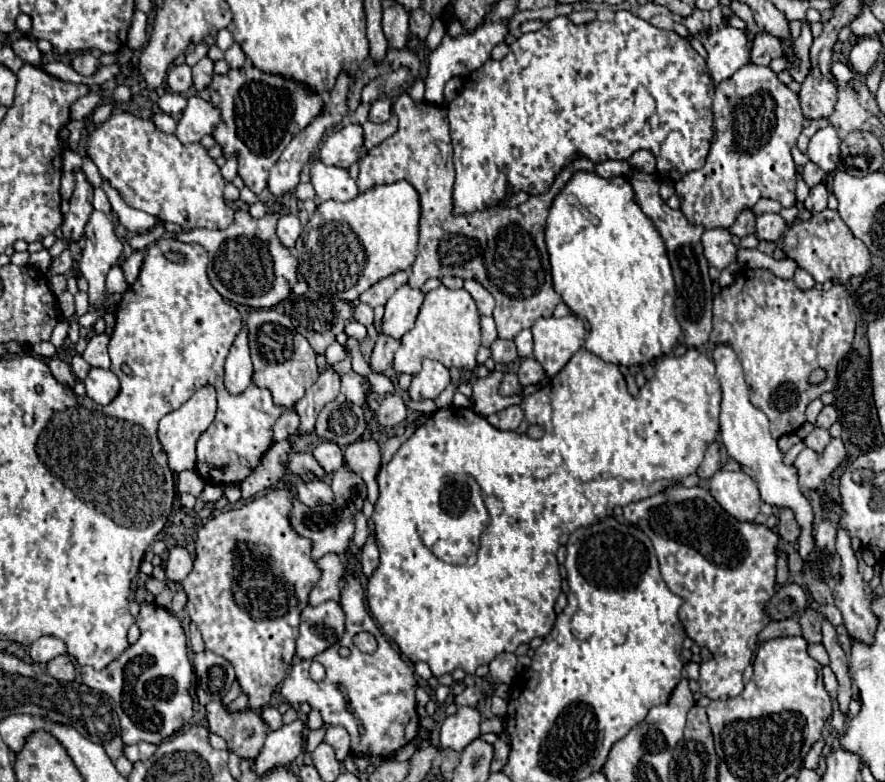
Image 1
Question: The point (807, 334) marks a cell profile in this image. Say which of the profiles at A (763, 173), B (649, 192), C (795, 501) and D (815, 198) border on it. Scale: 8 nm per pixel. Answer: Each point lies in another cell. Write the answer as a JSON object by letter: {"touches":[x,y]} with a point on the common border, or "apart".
{"A":"apart","B":{"touches":[712,321]},"C":{"touches":[748,387]},"D":"apart"}

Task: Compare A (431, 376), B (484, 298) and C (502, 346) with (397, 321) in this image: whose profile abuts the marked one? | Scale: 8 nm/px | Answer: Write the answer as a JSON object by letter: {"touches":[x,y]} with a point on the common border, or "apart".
{"A":"apart","B":"apart","C":"apart"}

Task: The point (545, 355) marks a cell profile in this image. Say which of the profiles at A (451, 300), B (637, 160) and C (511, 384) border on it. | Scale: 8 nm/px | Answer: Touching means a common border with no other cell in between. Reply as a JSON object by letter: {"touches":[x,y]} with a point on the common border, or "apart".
{"A":"apart","B":"apart","C":"apart"}

